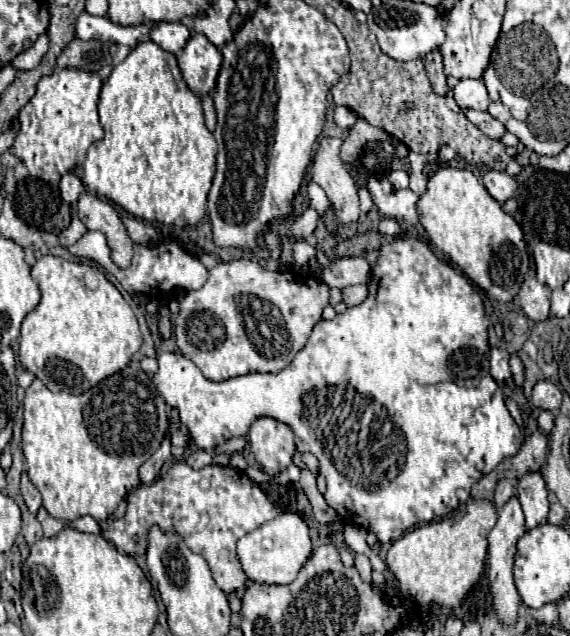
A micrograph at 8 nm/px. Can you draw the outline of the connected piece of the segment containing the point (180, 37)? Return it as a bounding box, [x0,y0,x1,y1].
[150,22,190,54]

